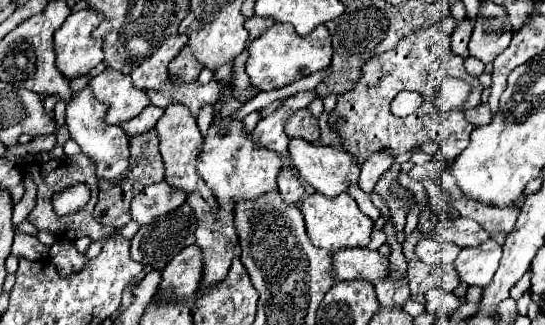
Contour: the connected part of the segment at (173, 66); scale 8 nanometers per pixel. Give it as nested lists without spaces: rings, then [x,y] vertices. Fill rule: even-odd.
[[[186,45],[186,47],[174,57],[174,61],[170,61],[168,71],[170,71],[172,77],[178,77],[178,79],[182,79],[182,81],[194,81],[194,79],[198,79],[200,71],[202,71],[202,65],[194,59],[190,47]]]

